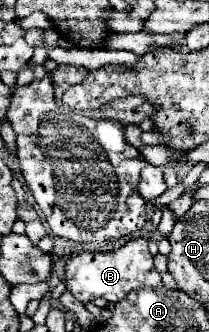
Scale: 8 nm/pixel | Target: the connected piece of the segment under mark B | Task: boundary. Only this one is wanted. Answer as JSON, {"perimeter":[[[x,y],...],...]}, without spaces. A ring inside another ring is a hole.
{"perimeter":[[[131,239],[127,245],[113,253],[77,253],[67,261],[67,287],[77,291],[81,303],[89,303],[95,297],[107,301],[121,301],[129,291],[139,287],[161,287],[161,275],[153,267],[153,255],[147,249],[147,239]]]}

